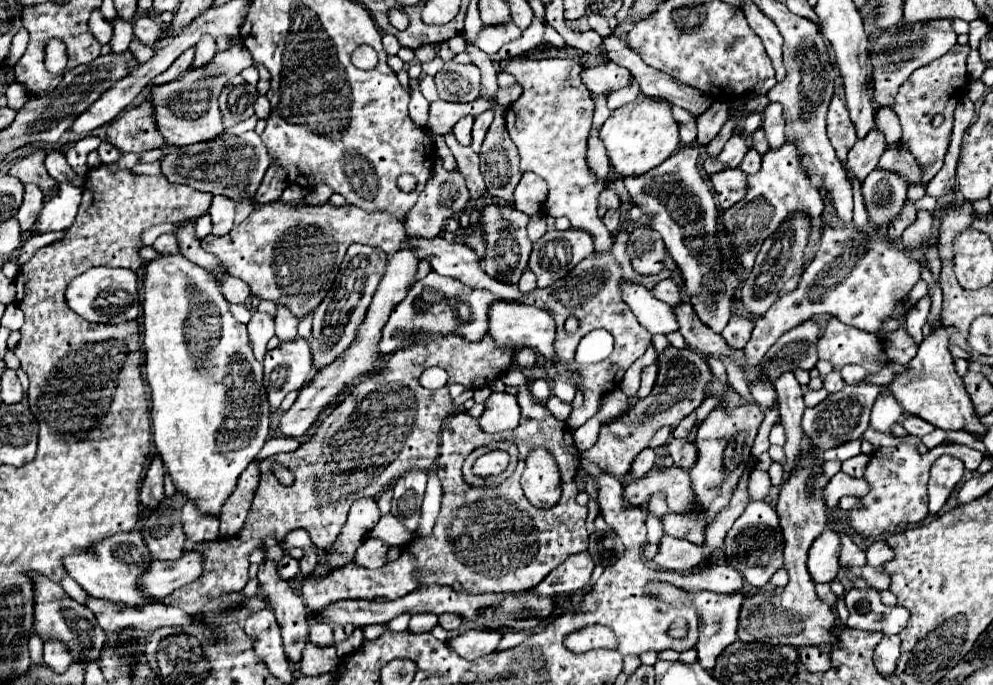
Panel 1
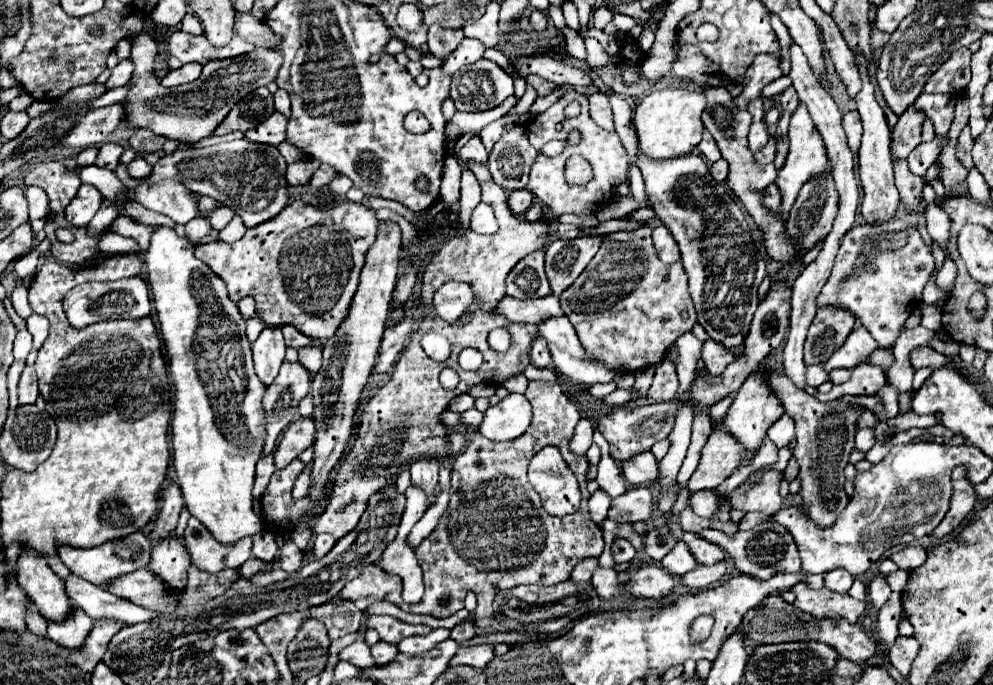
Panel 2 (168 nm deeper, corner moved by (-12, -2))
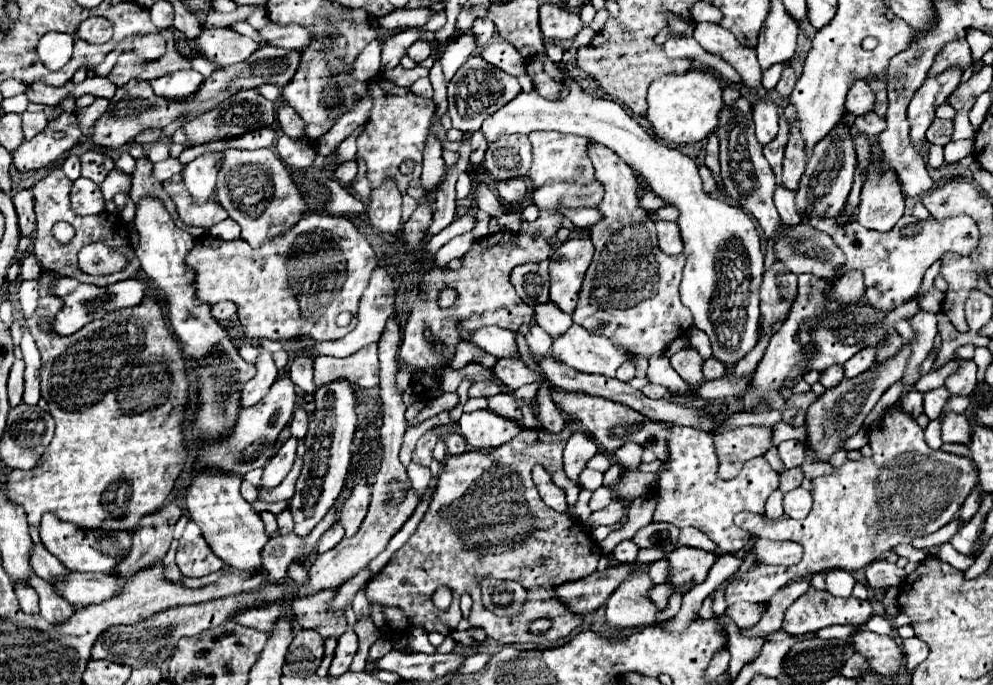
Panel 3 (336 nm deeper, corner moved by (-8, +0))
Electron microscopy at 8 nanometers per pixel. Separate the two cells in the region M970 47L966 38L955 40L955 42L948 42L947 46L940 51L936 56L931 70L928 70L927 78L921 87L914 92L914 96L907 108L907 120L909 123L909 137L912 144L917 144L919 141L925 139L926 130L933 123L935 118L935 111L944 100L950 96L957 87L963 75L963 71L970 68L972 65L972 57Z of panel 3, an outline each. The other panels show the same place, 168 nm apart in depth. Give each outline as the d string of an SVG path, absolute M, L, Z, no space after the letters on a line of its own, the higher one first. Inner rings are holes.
M966 38L948 42L947 46L936 56L931 70L928 70L927 78L936 77L947 70L955 69L960 72L966 71L972 65L970 47Z
M951 69L936 77L926 78L907 108L909 137L912 144L925 139L926 130L933 123L935 111L957 87L963 72Z

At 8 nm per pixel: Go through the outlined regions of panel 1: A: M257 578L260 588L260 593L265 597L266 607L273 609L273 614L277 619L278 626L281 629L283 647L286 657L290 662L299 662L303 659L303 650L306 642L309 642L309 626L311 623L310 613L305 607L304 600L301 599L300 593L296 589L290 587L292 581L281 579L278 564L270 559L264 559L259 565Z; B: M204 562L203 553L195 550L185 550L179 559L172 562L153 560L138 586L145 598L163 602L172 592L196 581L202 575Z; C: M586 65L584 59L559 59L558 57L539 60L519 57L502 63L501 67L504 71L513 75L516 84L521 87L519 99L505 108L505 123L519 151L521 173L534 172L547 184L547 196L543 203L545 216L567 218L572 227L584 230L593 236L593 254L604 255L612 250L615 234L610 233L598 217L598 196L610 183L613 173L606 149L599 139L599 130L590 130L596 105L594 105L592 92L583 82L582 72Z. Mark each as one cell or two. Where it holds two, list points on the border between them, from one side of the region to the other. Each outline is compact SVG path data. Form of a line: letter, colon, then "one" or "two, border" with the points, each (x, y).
A: one
B: one
C: two, border (591, 131), (586, 139), (585, 155), (588, 168), (598, 177), (608, 177), (610, 179)

